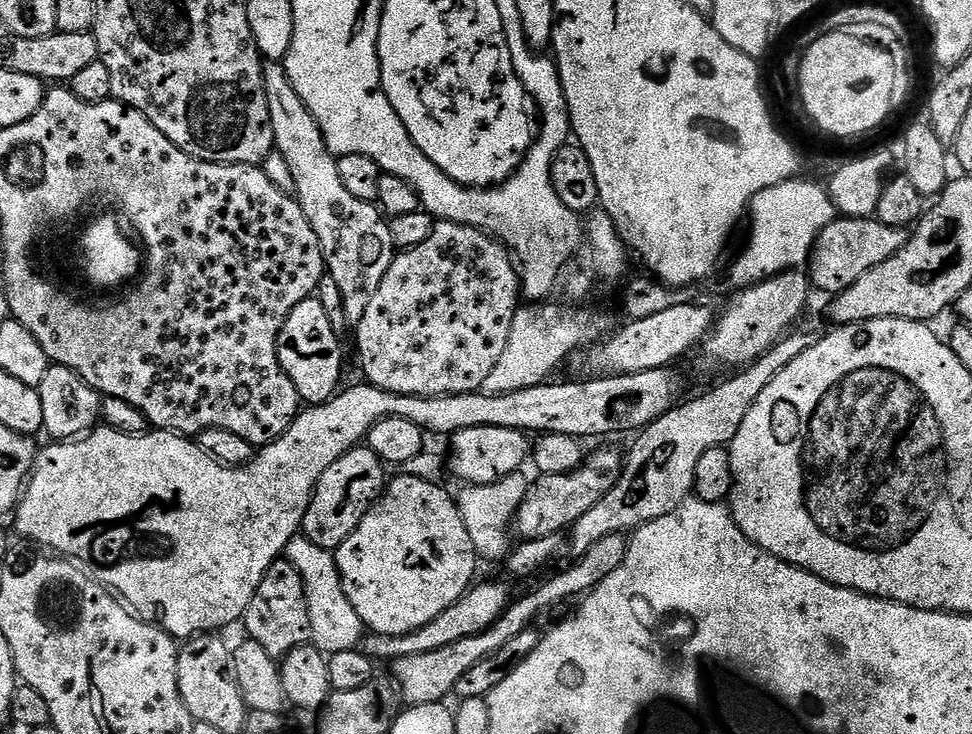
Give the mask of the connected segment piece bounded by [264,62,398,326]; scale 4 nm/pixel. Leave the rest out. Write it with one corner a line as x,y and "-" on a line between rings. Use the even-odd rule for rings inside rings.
268,62
264,65
264,85
266,86
266,106
270,106
270,126
274,130
275,151
280,152
284,164
288,167
288,176
292,179
296,201
302,206
306,218
310,218
310,226
314,226
314,234
318,234
318,242
324,251
324,266
327,275
332,276
340,296
344,299
344,316
349,325
362,322
362,314
366,314
366,306
370,306
370,298
382,286
382,278
386,278
386,270
390,270
397,247
390,238
390,226
383,211
373,201
354,198
350,190
342,183
342,174
338,174
337,157
326,146
326,138
306,102
298,94
298,90
290,82
288,72
283,63

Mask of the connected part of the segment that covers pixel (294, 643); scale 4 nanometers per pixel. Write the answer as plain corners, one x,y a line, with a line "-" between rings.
287,558
276,560
270,570
266,570
255,598
244,611
242,627
248,631
245,632
247,639
258,642
266,654
277,658
283,658
298,646
311,641
310,614
304,597
302,574
298,574
298,570

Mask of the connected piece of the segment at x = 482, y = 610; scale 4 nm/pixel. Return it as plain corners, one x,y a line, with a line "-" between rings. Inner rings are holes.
473,583
464,596
458,598
458,602
454,602
454,606
446,606
446,610
442,610
442,614
438,614
434,622
426,622
426,626
401,636
365,635
362,641
363,651
376,662
391,662
400,658
410,658
411,655
430,654
431,651
450,646
451,643
482,634
503,615
513,599
514,593
504,584

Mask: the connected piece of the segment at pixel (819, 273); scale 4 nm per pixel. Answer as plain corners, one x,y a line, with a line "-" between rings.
845,216
830,222
826,230
816,240
812,253
808,256
806,275
813,289
821,288
824,292
835,294
844,292
866,270
874,270
874,266
882,266
898,250
908,245
910,236
905,229
886,226
881,220
867,216

